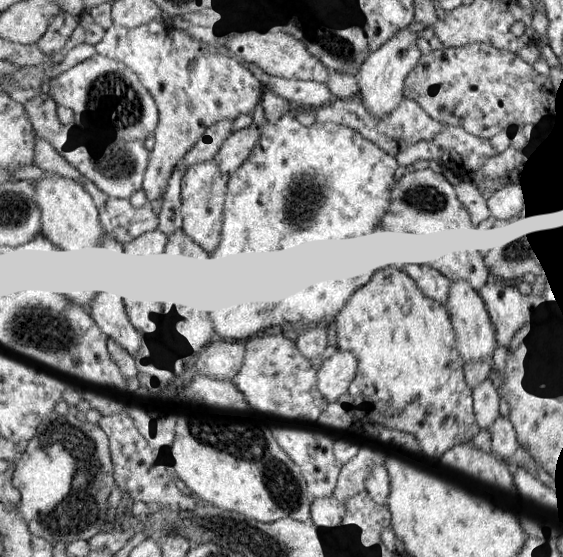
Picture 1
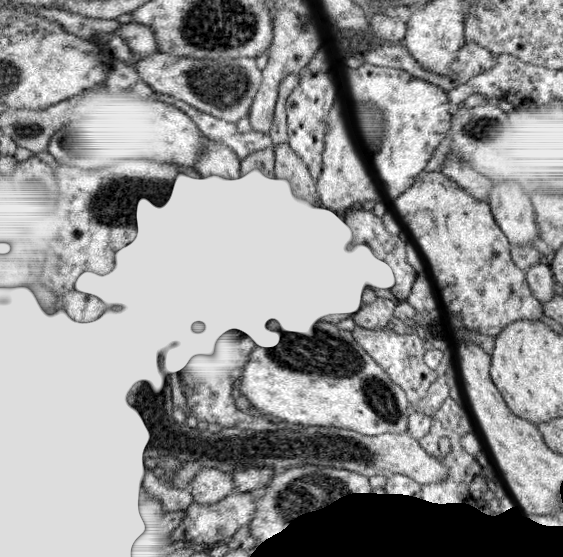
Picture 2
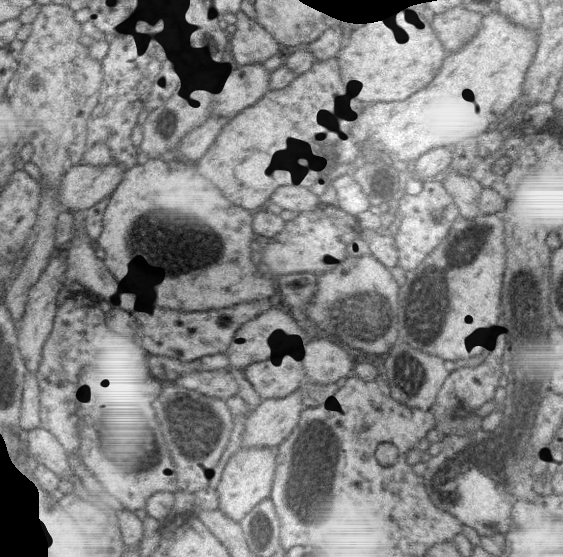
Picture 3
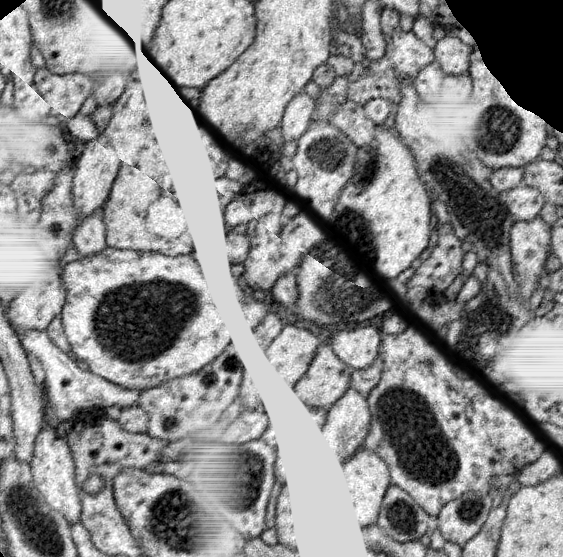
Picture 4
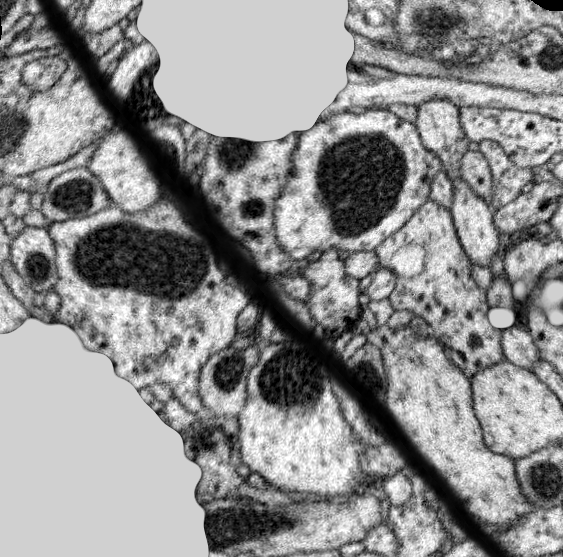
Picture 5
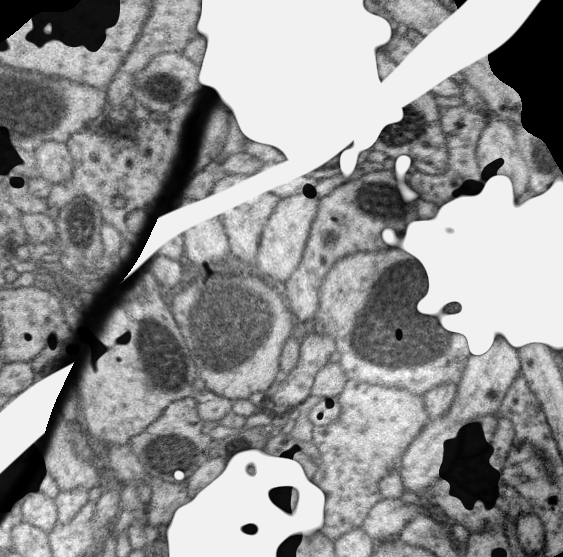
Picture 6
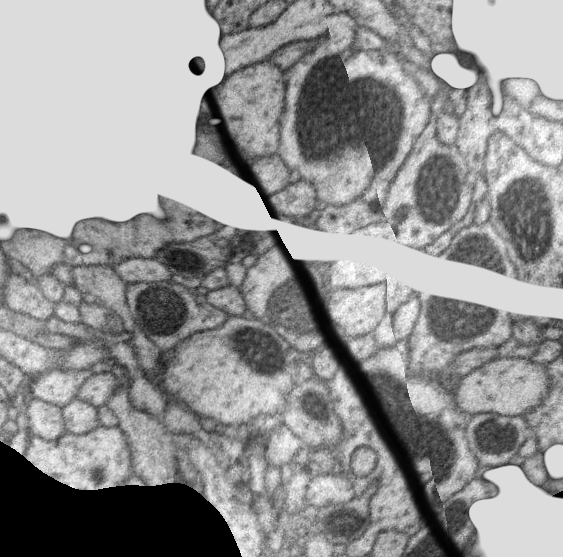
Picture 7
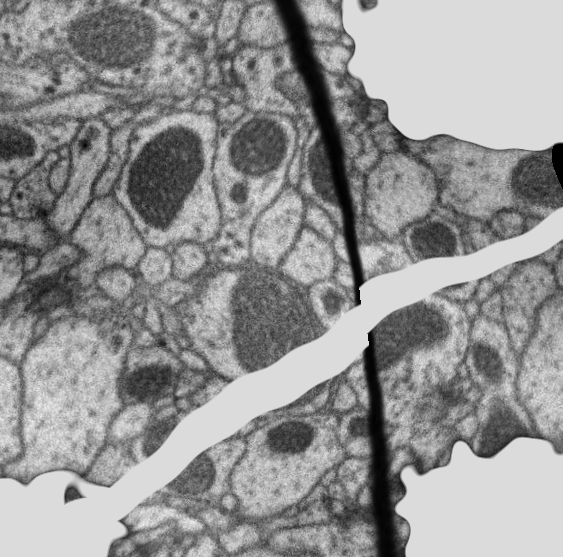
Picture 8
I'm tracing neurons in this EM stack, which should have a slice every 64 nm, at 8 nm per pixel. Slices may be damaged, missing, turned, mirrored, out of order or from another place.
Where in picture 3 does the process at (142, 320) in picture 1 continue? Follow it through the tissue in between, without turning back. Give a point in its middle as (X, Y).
(280, 373)

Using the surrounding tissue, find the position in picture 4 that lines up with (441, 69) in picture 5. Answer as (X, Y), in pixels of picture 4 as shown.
(1, 334)

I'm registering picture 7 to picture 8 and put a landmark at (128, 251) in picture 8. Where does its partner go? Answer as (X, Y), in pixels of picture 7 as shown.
(263, 135)

